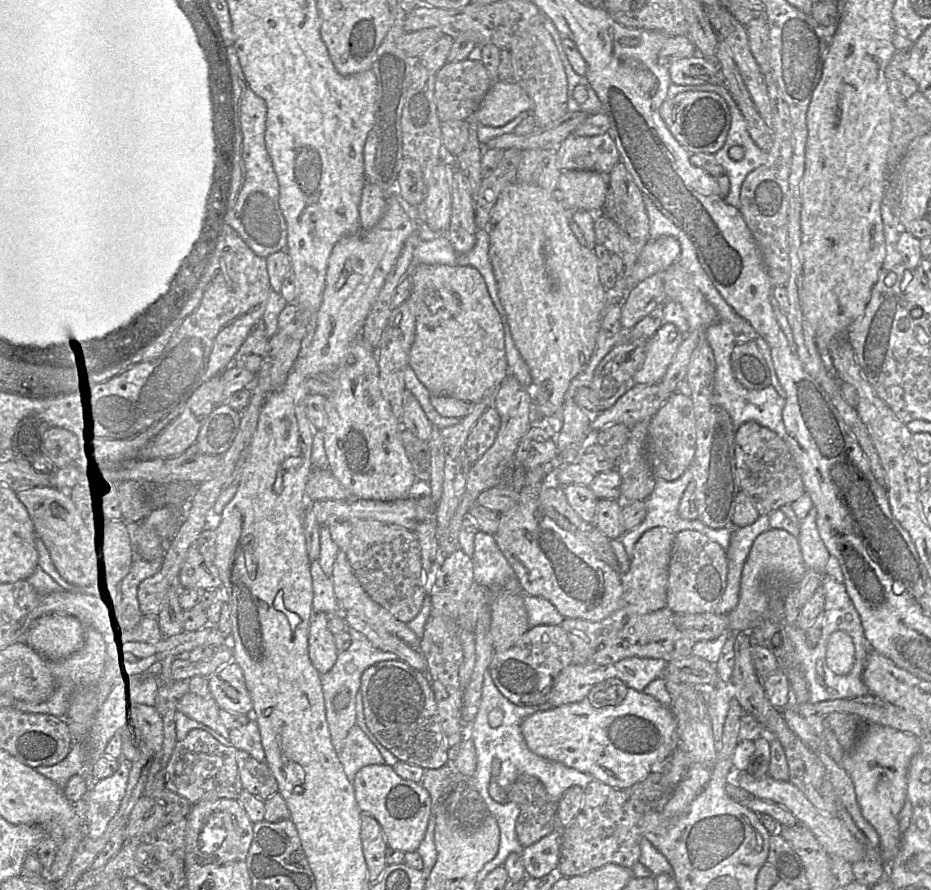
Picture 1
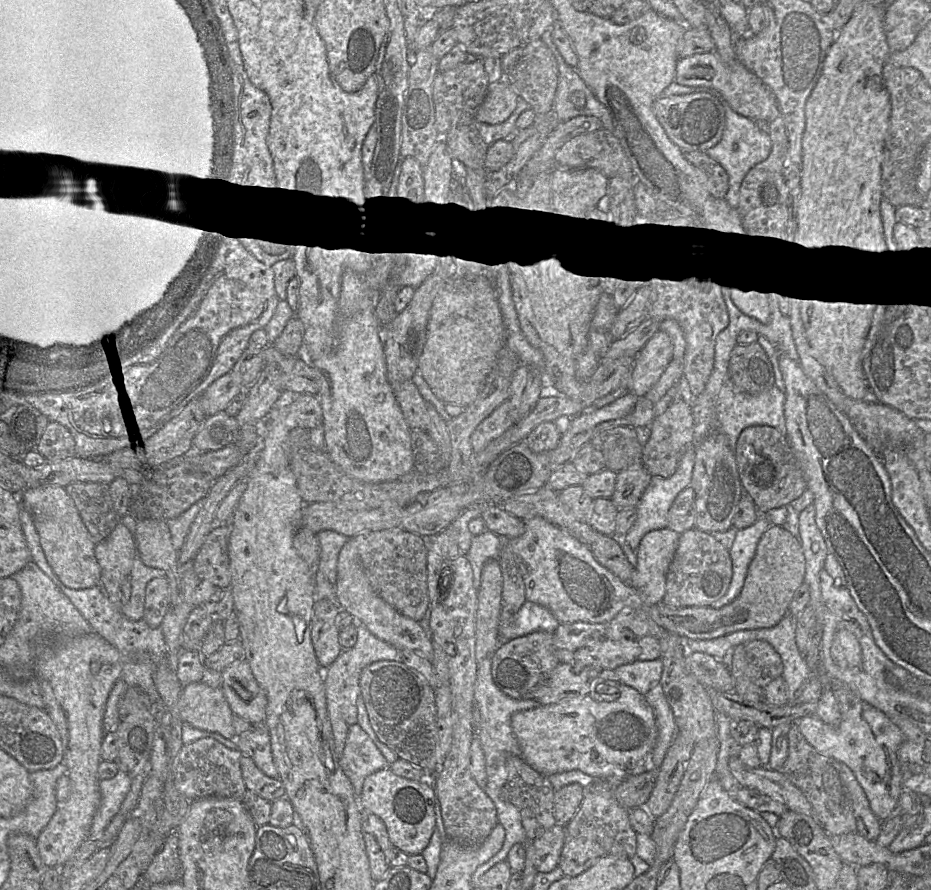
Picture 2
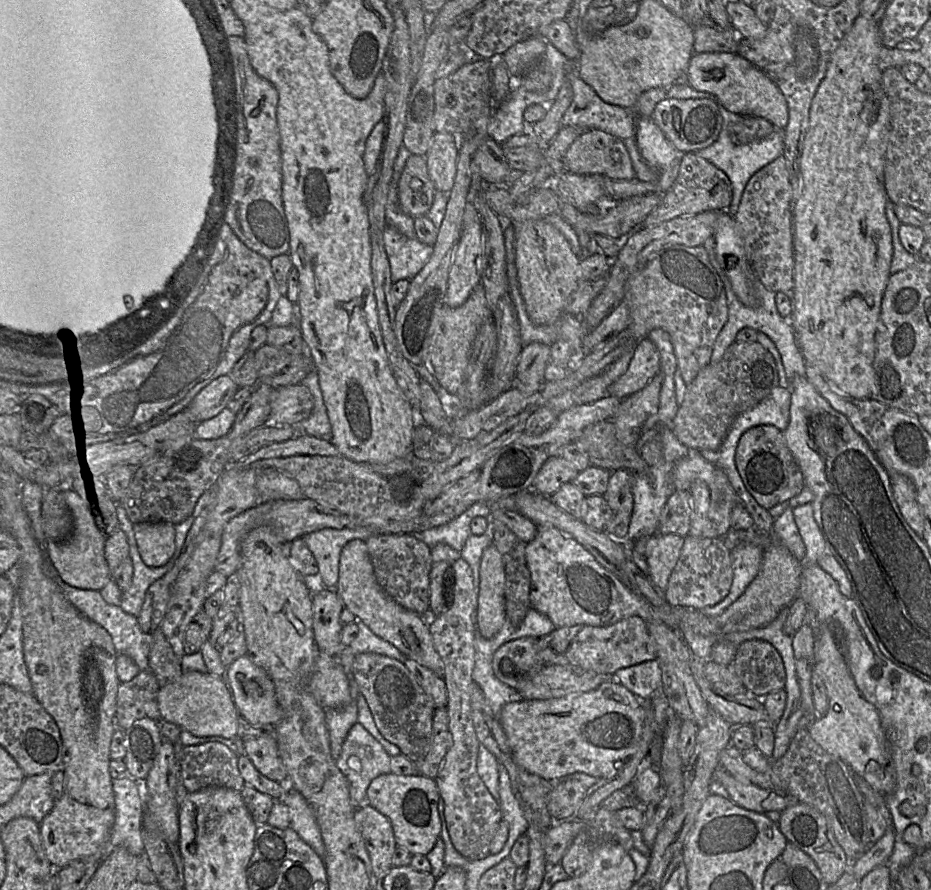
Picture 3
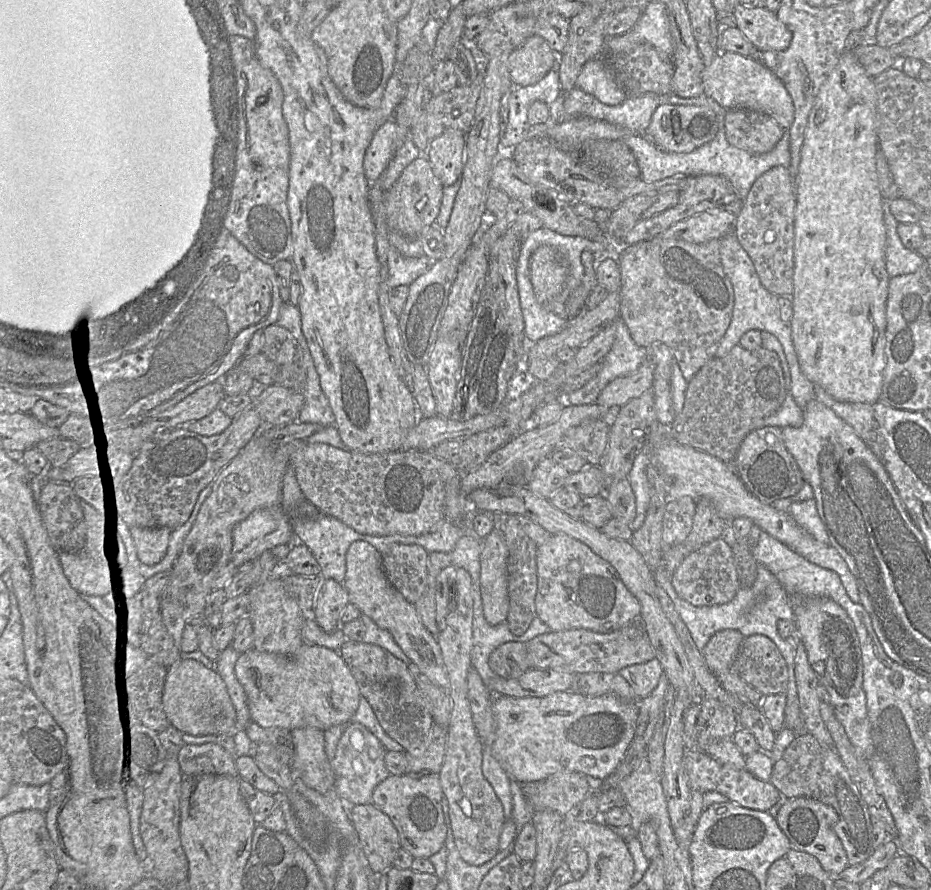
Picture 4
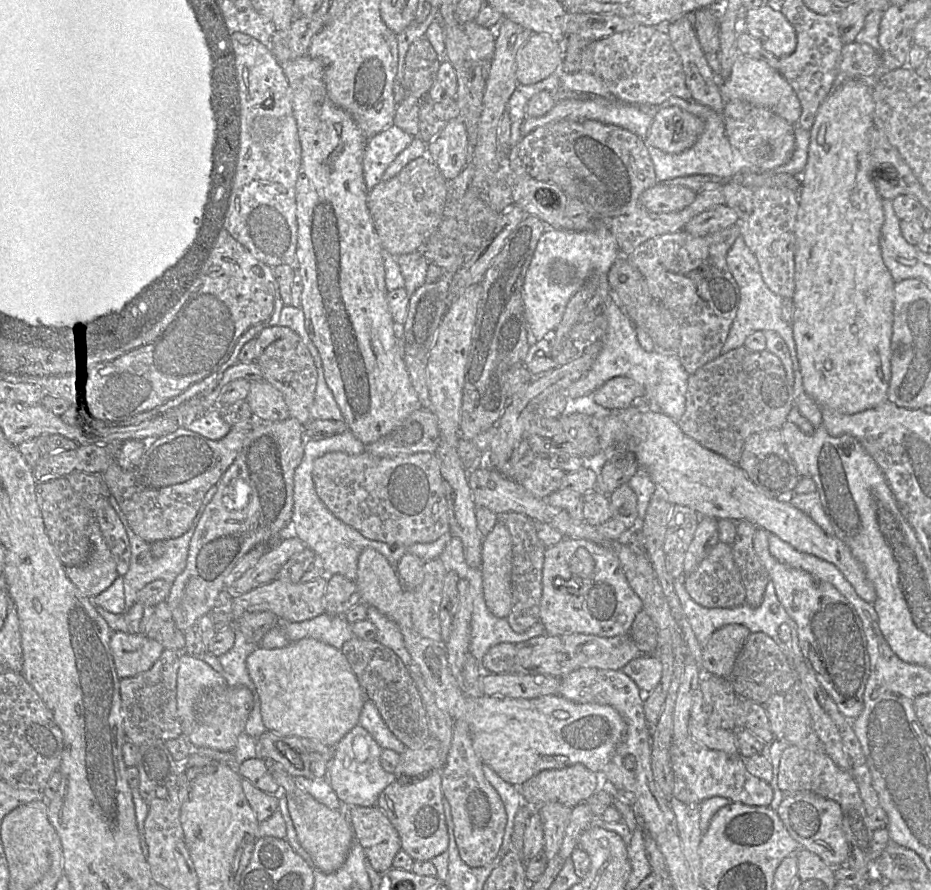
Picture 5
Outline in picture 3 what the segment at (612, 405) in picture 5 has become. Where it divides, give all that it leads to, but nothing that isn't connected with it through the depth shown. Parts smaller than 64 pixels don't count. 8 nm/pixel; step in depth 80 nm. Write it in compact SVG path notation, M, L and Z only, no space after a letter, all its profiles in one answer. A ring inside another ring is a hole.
M645 337L635 344L628 370L613 382L609 396L621 400L643 389L660 372L660 355L653 342Z

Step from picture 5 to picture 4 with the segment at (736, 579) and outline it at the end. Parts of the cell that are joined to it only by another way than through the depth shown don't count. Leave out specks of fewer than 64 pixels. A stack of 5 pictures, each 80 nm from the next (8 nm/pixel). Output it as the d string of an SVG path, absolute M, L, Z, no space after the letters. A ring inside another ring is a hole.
M718 538L692 551L673 572L671 583L677 595L694 606L716 606L730 602L740 587L731 547Z

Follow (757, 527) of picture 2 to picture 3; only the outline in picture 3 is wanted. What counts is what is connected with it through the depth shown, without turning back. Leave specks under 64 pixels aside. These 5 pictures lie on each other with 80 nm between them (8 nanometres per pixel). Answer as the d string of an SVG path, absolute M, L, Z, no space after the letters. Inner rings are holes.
M739 543L731 550L733 582L728 595L719 603L701 609L708 616L721 615L746 590L759 572L764 549L758 544Z

